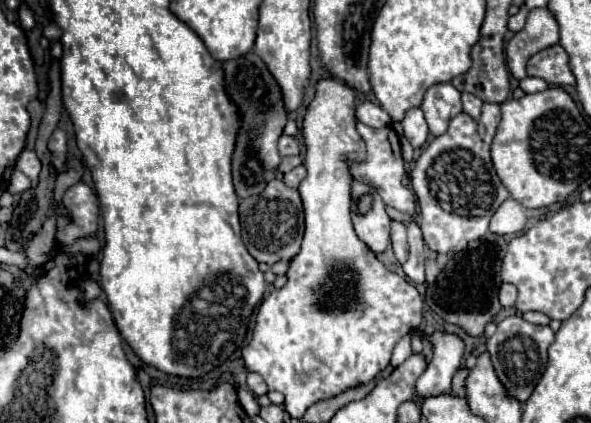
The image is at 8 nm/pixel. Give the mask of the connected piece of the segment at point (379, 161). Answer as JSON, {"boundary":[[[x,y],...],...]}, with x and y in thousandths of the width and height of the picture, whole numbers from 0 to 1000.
{"boundary":[[[606,288],[606,317],[616,326],[623,364],[619,364],[616,388],[596,388],[599,426],[619,430],[623,440],[633,440],[633,449],[643,459],[643,468],[650,473],[653,487],[663,487],[680,501],[694,501],[701,511],[701,492],[704,492],[701,454],[680,435],[684,378],[680,378],[680,359],[677,359],[677,331],[673,331],[673,317],[667,312],[667,303],[663,298],[626,303],[626,298]]]}

